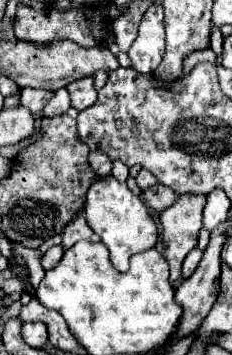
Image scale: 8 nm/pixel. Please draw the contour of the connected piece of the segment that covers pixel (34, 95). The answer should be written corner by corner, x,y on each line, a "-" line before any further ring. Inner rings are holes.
23,89
21,91
21,105
27,107
31,113
37,113
45,107
45,103
51,99
51,91
45,91
45,89

